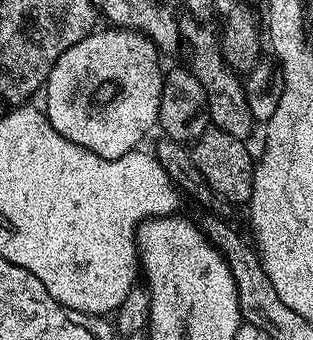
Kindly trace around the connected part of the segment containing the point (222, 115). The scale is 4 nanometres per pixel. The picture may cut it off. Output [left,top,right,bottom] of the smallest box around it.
[188,22,256,138]

